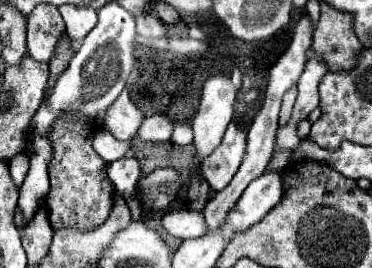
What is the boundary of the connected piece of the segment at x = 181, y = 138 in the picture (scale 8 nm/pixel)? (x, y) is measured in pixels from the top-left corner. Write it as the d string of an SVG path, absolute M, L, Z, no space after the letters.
M175 123L173 133L171 133L171 143L175 145L189 145L193 143L193 129L191 123Z

